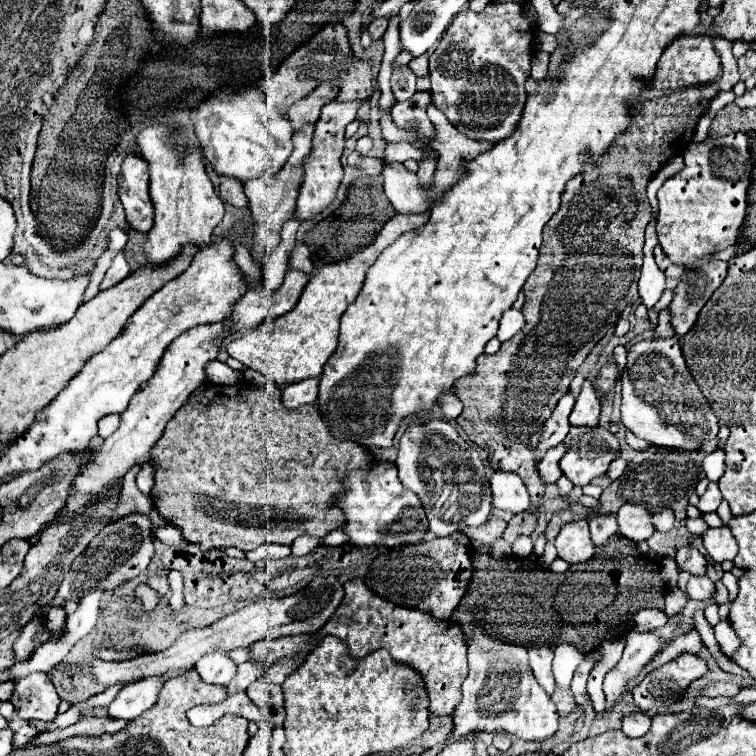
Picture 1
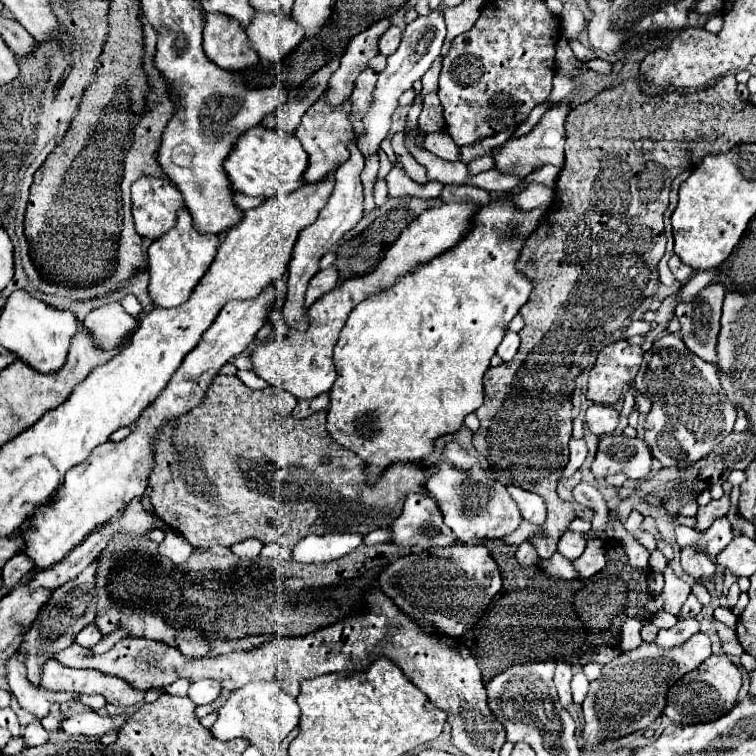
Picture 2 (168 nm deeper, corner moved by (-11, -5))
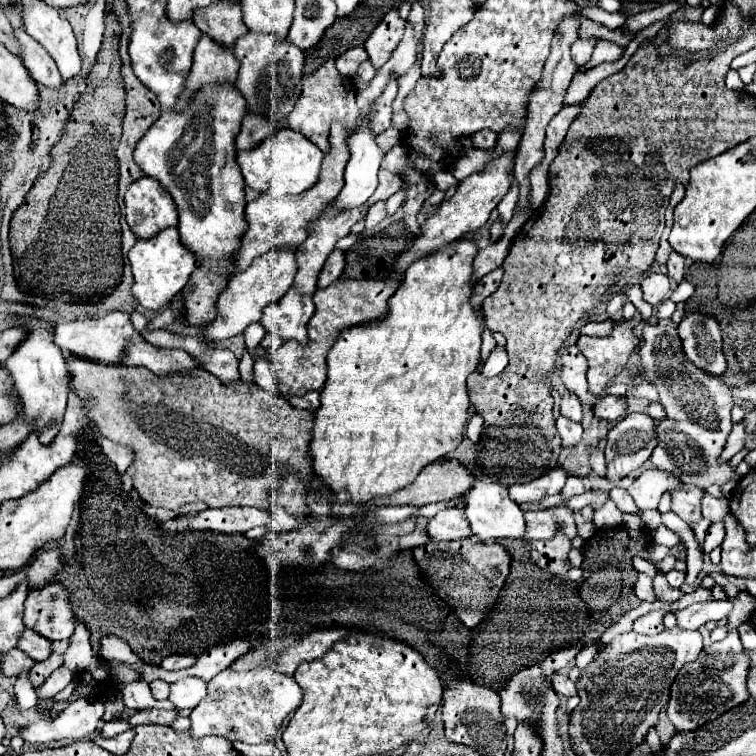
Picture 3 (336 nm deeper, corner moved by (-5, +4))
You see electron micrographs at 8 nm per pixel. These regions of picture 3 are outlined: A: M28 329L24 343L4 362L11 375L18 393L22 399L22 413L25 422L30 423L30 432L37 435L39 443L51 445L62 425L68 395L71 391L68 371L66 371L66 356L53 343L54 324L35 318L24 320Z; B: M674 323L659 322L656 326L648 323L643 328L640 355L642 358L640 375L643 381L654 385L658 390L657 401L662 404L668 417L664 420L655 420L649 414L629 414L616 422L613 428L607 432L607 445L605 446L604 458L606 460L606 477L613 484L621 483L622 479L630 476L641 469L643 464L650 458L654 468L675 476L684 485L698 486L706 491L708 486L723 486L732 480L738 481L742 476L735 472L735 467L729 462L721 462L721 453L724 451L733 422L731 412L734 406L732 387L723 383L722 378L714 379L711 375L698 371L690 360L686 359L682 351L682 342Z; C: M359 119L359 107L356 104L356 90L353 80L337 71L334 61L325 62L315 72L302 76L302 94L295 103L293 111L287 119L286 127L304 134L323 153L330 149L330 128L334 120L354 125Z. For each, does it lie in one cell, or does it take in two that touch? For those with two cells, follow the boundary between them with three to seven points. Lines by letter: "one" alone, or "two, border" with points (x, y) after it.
A: one
B: two, border (658, 421), (655, 427), (657, 442), (650, 457)
C: one

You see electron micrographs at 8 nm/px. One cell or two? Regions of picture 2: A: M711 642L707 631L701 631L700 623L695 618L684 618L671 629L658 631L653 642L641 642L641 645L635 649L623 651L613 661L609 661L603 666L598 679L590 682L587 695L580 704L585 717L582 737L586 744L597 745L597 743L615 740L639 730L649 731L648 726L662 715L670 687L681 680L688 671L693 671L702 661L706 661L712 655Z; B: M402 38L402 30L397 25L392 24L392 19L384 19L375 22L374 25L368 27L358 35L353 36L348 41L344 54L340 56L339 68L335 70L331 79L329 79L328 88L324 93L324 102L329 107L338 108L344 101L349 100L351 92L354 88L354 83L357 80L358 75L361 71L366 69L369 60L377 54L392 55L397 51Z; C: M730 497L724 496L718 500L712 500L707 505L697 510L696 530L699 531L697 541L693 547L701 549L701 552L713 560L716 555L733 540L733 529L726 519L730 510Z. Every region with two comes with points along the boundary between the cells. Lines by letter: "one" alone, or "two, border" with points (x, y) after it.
A: two, border (700, 631), (695, 632), (681, 644), (671, 647), (662, 647), (651, 643)
B: two, border (391, 23), (377, 41), (379, 53)
C: two, border (725, 517), (721, 516), (708, 527), (699, 531)

